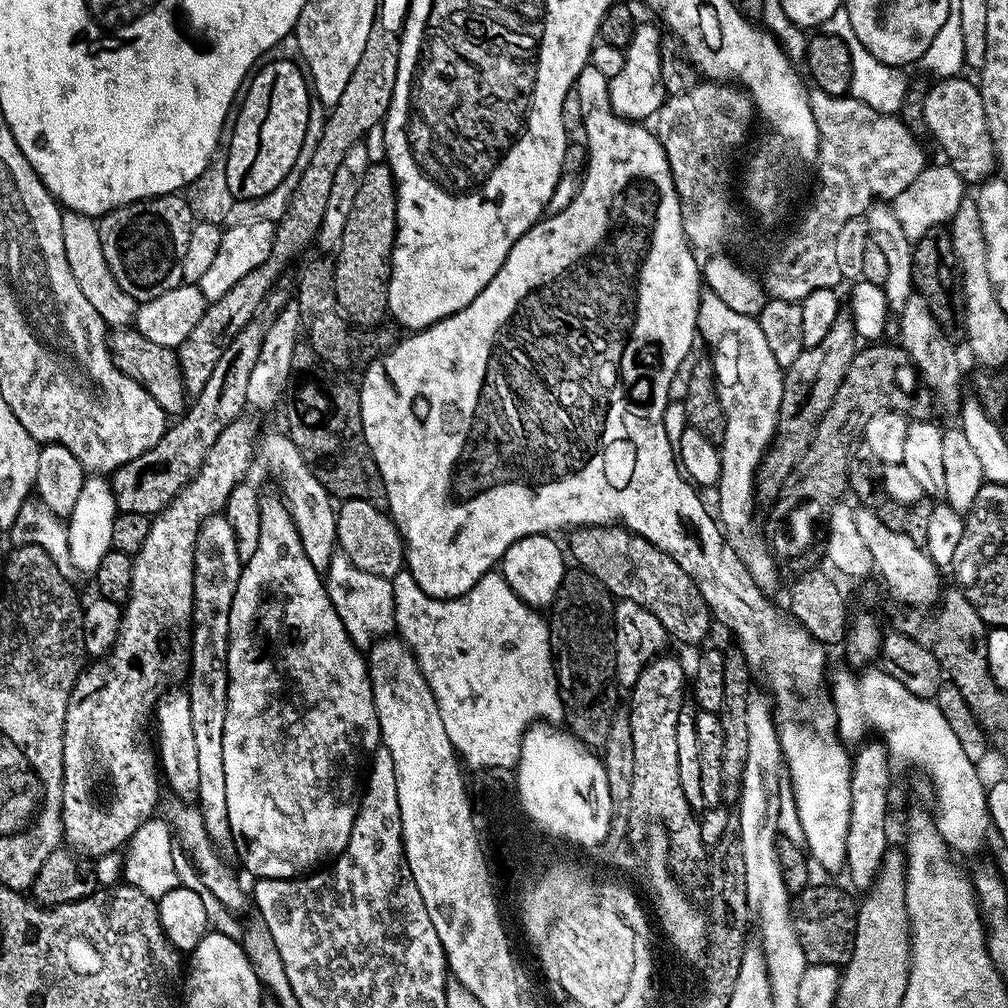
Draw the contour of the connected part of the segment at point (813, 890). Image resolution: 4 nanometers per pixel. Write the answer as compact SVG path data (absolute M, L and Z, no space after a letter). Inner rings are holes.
M815 884L795 893L791 901L794 934L798 934L798 942L809 964L843 966L854 950L857 901L852 901L842 889L832 884Z

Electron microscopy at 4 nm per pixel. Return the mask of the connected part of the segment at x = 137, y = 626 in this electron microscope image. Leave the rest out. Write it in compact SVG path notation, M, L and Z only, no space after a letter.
M240 417L226 426L218 434L218 442L210 446L206 462L200 471L188 481L183 490L171 502L151 517L149 533L139 553L132 562L132 581L130 594L122 608L120 629L116 644L110 655L85 667L72 691L72 697L66 710L66 726L62 746L62 822L64 823L64 840L71 851L84 858L99 858L108 852L123 849L132 835L153 815L156 799L162 790L154 760L140 749L136 735L140 727L149 722L156 707L158 693L161 691L160 679L164 672L160 667L164 660L160 657L160 643L171 628L180 628L192 619L194 602L194 550L200 528L210 517L225 511L228 495L245 483L248 467L254 460L254 436L252 424L248 418Z

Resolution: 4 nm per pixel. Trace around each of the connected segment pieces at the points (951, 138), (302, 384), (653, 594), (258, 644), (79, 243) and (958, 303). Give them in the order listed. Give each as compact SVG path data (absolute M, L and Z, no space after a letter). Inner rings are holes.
M963 75L949 76L936 84L924 96L924 124L938 147L944 151L943 159L969 185L987 181L997 171L996 150L992 147L990 130L986 122L986 106L979 87Z
M297 342L292 348L292 366L290 369L290 383L287 385L286 394L288 390L288 427L286 427L287 436L293 440L294 446L298 448L298 453L306 462L306 466L309 467L322 486L326 488L330 496L337 501L343 502L345 500L361 500L362 502L370 502L370 506L375 508L387 509L388 507L388 495L386 494L386 482L382 482L382 474L378 470L378 462L374 462L374 454L370 450L370 446L366 442L366 434L364 433L364 427L362 426L362 414L360 413L360 389L355 383L352 384L348 380L339 380L335 371L329 370L325 365L321 364L316 356L312 352L306 342Z
M585 526L573 531L571 535L568 544L572 547L573 554L580 559L577 560L579 567L594 574L594 578L598 578L598 582L602 582L602 586L606 586L606 590L613 598L629 600L650 610L650 614L654 614L654 618L658 618L658 622L662 622L662 626L673 641L681 640L684 644L700 644L707 638L708 620L710 624L708 606L700 597L699 590L686 574L686 570L682 570L682 566L678 566L678 562L674 562L674 558L670 558L670 554L658 550L658 546L646 542L641 536L635 536L623 526ZM671 607L680 608L680 613L675 616Z
M280 498L268 500L261 499L260 502L260 517L262 518L262 534L258 536L258 550L254 550L254 554L249 560L243 561L240 577L238 578L238 590L234 590L234 602L230 606L230 630L228 631L228 705L226 706L226 726L222 734L222 762L224 763L226 773L226 814L230 818L230 830L232 831L232 848L234 852L240 855L240 860L244 863L246 871L252 875L252 878L261 880L290 880L293 878L303 877L305 874L311 873L312 868L319 860L328 860L331 856L347 853L352 842L352 831L354 830L354 822L356 821L356 812L360 808L362 799L362 780L360 784L360 771L364 768L364 759L367 758L368 752L372 752L377 747L381 747L382 741L380 738L380 727L378 726L378 714L374 710L374 694L370 686L370 678L368 677L368 666L365 657L362 655L361 649L353 644L352 640L346 634L342 626L341 619L334 610L334 606L328 597L328 589L325 581L322 579L321 573L316 572L314 566L310 564L310 560L306 556L306 552L302 546L302 540L299 538L298 530L295 528L294 521L291 520L291 515L288 513L287 506Z
M65 211L62 215L63 246L66 247L67 265L71 274L87 302L104 324L114 330L129 327L134 320L138 302L126 294L113 278L110 268L106 264L105 254L102 252L102 242L99 225L89 216L78 212Z
M947 227L926 230L926 234L922 234L922 238L915 241L912 249L912 283L915 291L930 308L930 314L934 316L940 329L948 335L948 339L953 342L963 341L965 339L964 305L960 290L960 274L956 267L956 256L952 252L952 233Z

